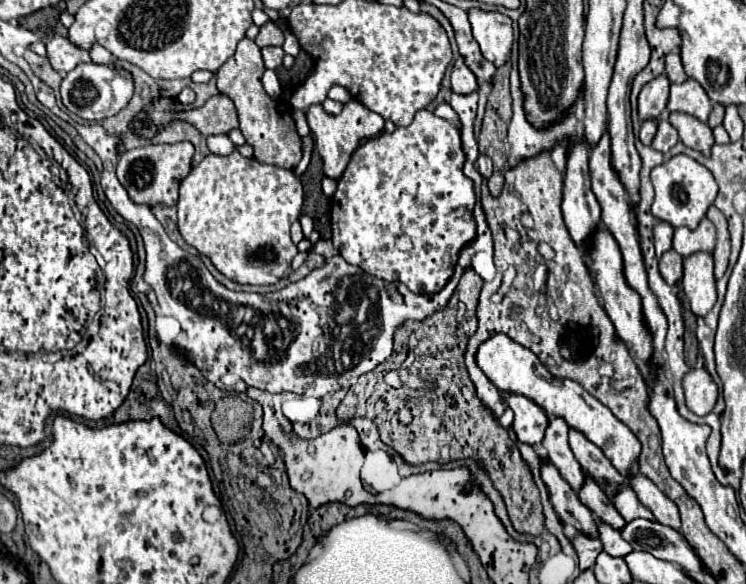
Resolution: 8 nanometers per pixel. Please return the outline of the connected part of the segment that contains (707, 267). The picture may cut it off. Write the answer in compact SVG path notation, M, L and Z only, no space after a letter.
M696 251L684 259L682 287L694 315L706 315L716 303L716 285L712 271L712 255L706 251Z

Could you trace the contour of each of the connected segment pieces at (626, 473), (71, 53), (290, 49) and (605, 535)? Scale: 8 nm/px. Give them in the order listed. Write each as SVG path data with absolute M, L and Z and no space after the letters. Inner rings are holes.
M498 333L486 339L484 343L480 343L476 351L476 363L500 391L524 395L532 399L536 405L540 405L548 415L558 415L570 427L582 431L594 445L598 445L604 451L604 455L612 461L612 465L620 471L624 479L630 479L636 473L638 455L642 449L638 437L620 419L616 419L606 405L594 399L578 383L570 379L552 377L550 371L538 361L538 357L530 349L514 343L508 335Z
M54 37L46 43L46 57L50 59L50 65L54 71L58 71L60 75L66 75L68 71L72 71L78 63L89 63L91 57L88 51L82 51L78 47L74 47L66 37Z
M282 19L282 21L284 21L284 33L286 33L286 41L284 41L282 49L284 49L284 53L288 53L288 55L296 57L296 55L298 55L298 51L300 51L300 45L298 45L296 37L290 33L290 29L288 29L288 25L286 25L286 19Z
M596 521L598 523L598 537L602 541L602 547L608 555L614 555L614 557L624 557L626 553L632 551L630 543L626 543L620 535L620 531L612 529L608 523L602 523L602 521Z

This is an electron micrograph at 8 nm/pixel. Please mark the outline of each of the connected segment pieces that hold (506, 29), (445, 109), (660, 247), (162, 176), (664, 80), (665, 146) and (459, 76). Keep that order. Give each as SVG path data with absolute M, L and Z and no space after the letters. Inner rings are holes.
M468 9L472 35L480 45L482 55L496 67L504 65L512 47L512 19L500 11Z
M440 103L440 105L434 109L434 115L438 115L438 117L442 117L442 119L450 121L450 123L452 123L452 125L456 125L456 127L460 127L458 115L454 113L454 109L452 109L448 103Z
M660 221L658 225L654 225L652 235L654 235L654 249L656 249L658 257L672 247L672 233L674 233L674 229L670 227L670 223Z
M154 143L122 153L116 167L116 177L134 203L148 205L148 207L152 205L172 207L178 203L178 187L180 181L190 173L192 159L194 159L192 143L172 143L172 145Z
M660 75L642 87L640 97L638 97L640 121L660 117L660 113L666 109L666 103L668 103L668 87L670 83L666 75Z
M664 113L664 115L658 119L658 133L656 133L654 141L652 141L652 147L654 147L656 151L666 153L666 151L670 151L670 147L676 145L676 141L678 141L678 131L672 127L672 123L668 121L668 115Z
M460 57L452 67L452 91L456 93L472 93L478 89L474 73L468 69L464 59Z

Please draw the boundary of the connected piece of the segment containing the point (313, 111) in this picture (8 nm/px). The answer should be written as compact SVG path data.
M348 101L342 109L342 113L338 115L330 115L324 111L324 107L320 103L316 105L310 105L310 109L306 111L306 119L308 119L308 125L310 125L310 131L312 131L312 139L314 139L314 145L324 161L324 173L332 179L340 179L342 171L346 169L348 161L350 161L350 155L358 149L360 141L366 137L366 135L378 135L382 129L384 129L384 119L370 111L368 107L364 107L362 103L358 101Z

